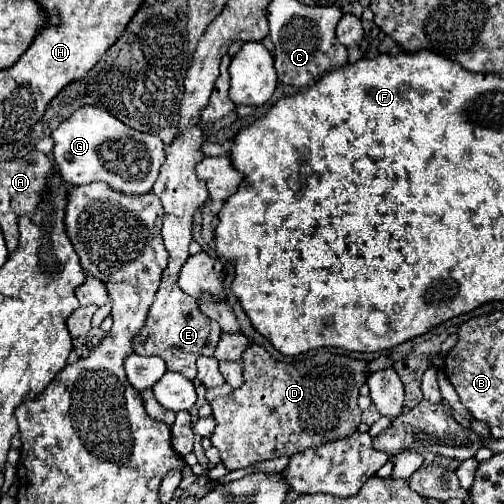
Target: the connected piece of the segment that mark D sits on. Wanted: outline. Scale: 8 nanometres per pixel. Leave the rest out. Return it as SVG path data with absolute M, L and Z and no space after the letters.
M251 344L243 354L243 364L243 388L211 402L217 420L211 444L219 450L227 470L291 456L345 438L357 430L361 422L357 388L367 380L367 362L337 354L335 350L319 350L309 358L275 360L263 346Z

